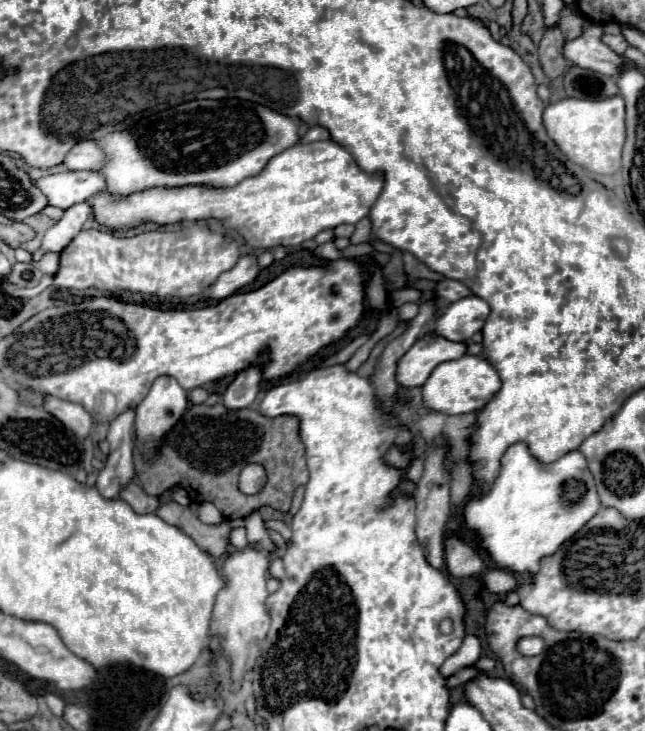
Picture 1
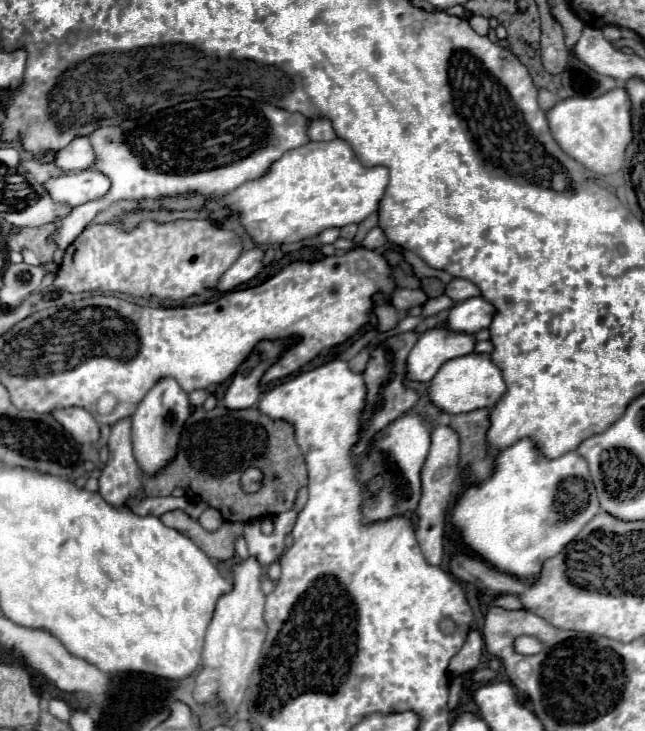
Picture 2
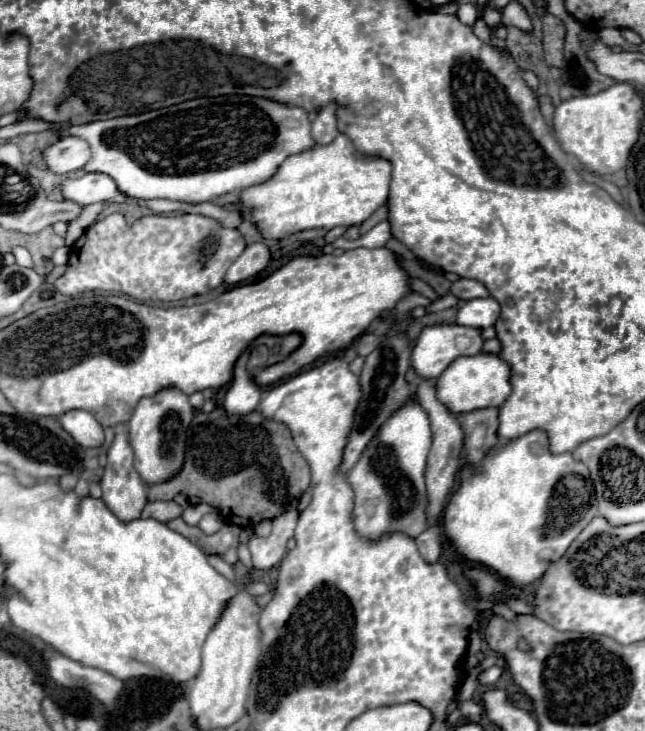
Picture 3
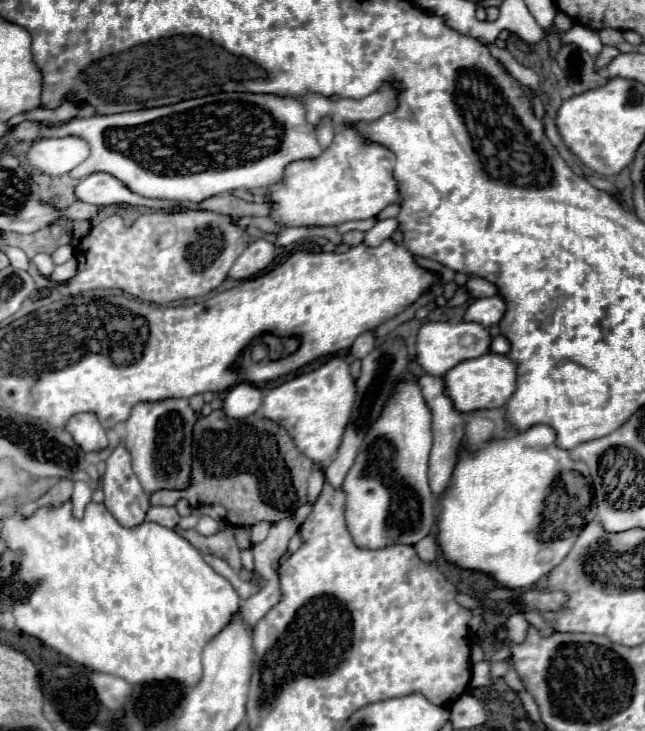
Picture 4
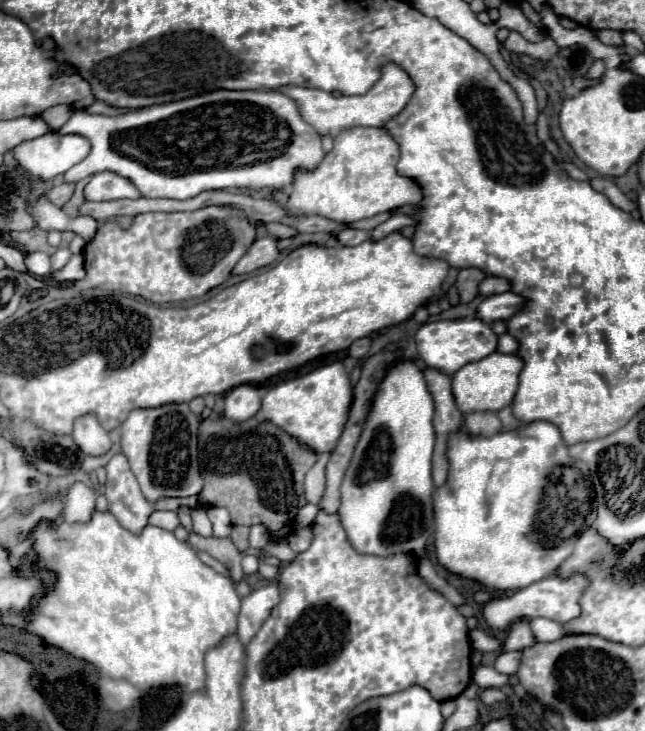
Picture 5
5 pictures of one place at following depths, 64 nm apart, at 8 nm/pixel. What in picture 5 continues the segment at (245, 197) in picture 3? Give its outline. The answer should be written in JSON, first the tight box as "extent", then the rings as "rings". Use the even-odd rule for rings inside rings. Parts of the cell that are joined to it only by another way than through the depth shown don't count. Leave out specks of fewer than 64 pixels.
{"extent":[286,128,422,222],"rings":[[[348,128],[342,130],[334,138],[334,148],[324,156],[322,164],[314,170],[298,170],[294,172],[294,186],[288,192],[288,202],[286,202],[286,212],[290,216],[322,216],[334,222],[356,222],[362,218],[372,218],[374,214],[388,212],[392,208],[404,206],[404,204],[418,204],[422,194],[420,188],[410,180],[402,178],[396,172],[396,162],[398,162],[398,146],[390,138],[390,134],[382,128]]]}

